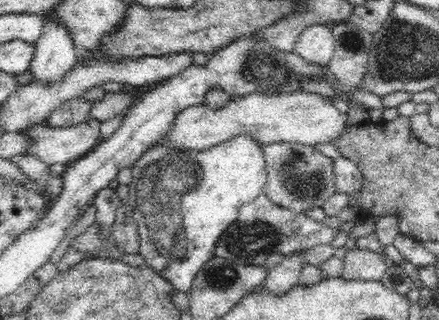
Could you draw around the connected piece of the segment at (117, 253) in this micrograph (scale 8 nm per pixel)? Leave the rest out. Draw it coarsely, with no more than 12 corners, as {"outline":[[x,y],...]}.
{"outline":[[96,218],[85,231],[71,238],[65,251],[81,253],[82,259],[118,260],[121,246],[102,233]]}

